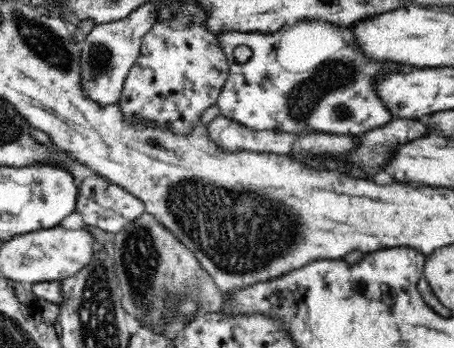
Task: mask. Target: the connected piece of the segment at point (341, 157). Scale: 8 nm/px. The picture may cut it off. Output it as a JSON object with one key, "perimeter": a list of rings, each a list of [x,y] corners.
{"perimeter":[[[392,118],[382,127],[364,132],[357,137],[357,143],[346,153],[286,153],[289,157],[296,158],[297,161],[304,161],[309,169],[318,170],[338,170],[350,175],[351,177],[364,177],[372,180],[372,177],[380,171],[386,170],[388,163],[398,153],[400,146],[406,146],[407,143],[414,142],[416,139],[430,135],[432,127],[426,127],[422,121],[414,119]]]}

